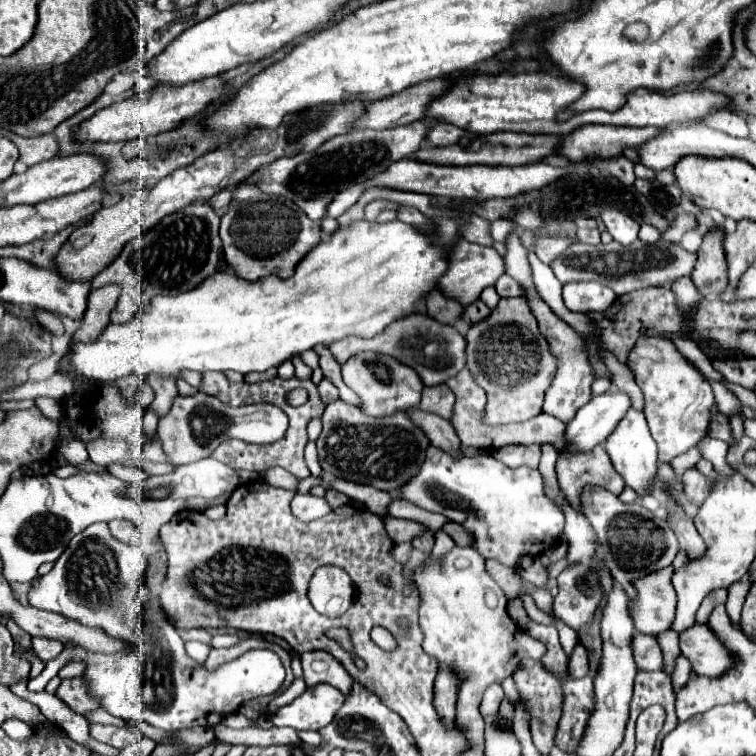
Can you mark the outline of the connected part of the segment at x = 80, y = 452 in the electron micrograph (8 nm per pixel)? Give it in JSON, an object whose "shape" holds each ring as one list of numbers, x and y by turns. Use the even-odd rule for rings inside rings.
{"shape":[[71,438,67,444,59,446,59,454,63,460,71,462,73,466,75,464,83,464,87,460,87,450,85,450,85,444,77,438]]}

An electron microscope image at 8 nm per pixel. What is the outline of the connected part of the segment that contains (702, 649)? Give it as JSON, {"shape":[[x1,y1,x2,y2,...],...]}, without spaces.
{"shape":[[699,622,679,632,679,648,681,656,691,662,693,672,701,676,719,676,733,664,731,654,723,650,723,644,717,642,715,634]]}

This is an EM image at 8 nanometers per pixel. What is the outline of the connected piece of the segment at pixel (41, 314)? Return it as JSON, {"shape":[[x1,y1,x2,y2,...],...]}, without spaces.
{"shape":[[33,309,37,321,42,324,46,329,51,331,54,335,62,335,65,329,61,321,54,317,50,312,41,309]]}

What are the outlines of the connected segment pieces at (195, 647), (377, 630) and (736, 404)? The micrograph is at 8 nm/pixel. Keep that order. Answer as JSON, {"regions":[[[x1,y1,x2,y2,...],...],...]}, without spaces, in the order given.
{"regions":[[[187,642,187,644,185,644,185,650,187,650,187,654,189,654,193,660,205,662,205,658,207,658,209,652,211,652,211,646,209,646,209,644,203,644,203,642]],[[375,626,373,630,371,630,371,638,377,642,377,646,381,646,383,650,395,650,397,646,397,640,395,640,395,636,387,630,387,628,383,628,383,626]],[[706,379,713,388,713,394,715,394,715,404,717,404,717,410,731,416,731,414,741,414,741,402,739,398,729,390,725,388,723,384]]]}

